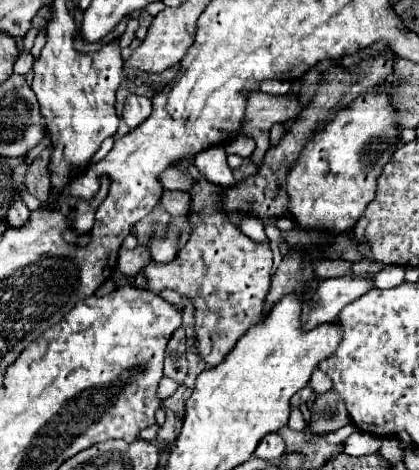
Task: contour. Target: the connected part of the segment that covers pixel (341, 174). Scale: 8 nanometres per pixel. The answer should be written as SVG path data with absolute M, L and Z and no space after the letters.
M392 89L368 91L342 109L304 147L288 175L290 217L304 227L348 233L364 205L376 195L376 177L390 155L398 149L398 119L392 103Z

